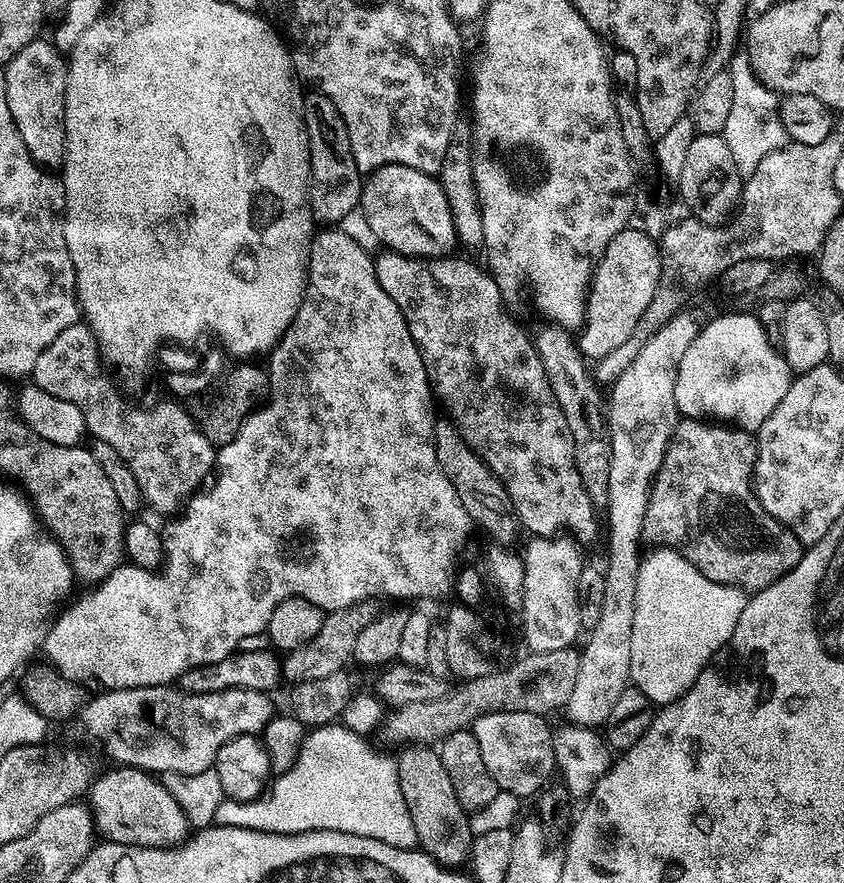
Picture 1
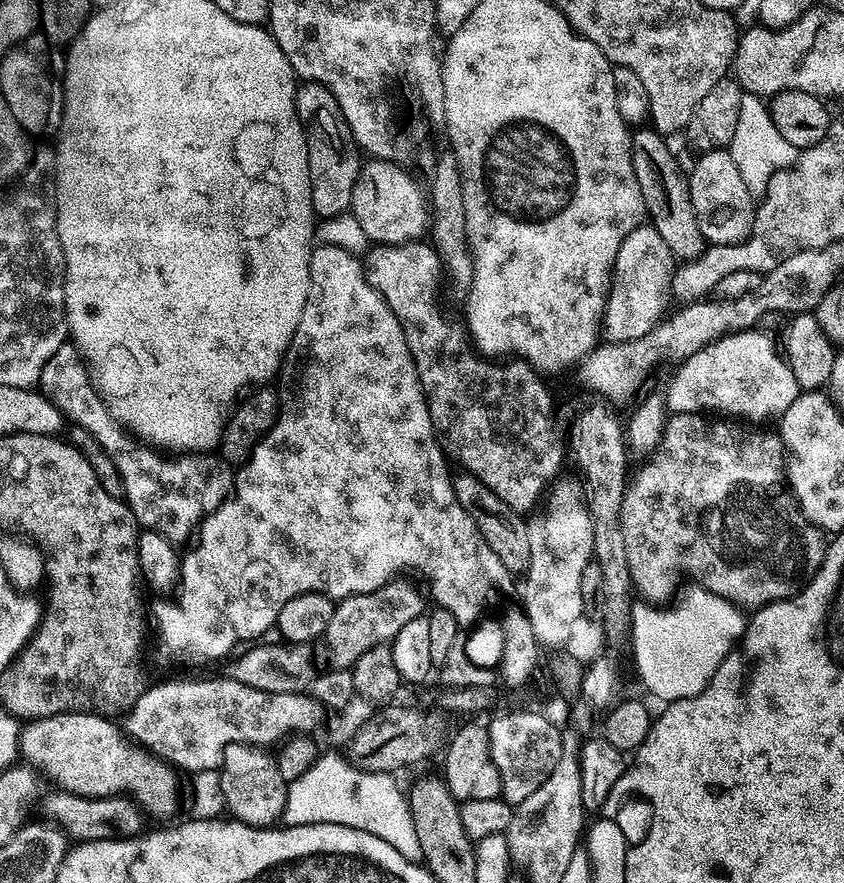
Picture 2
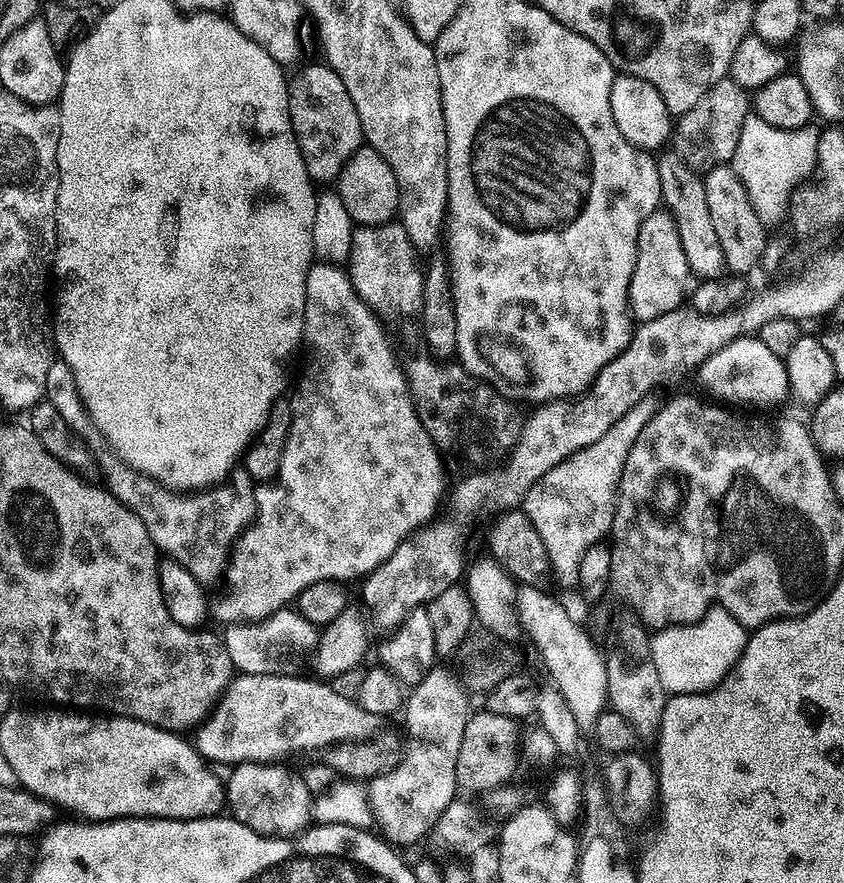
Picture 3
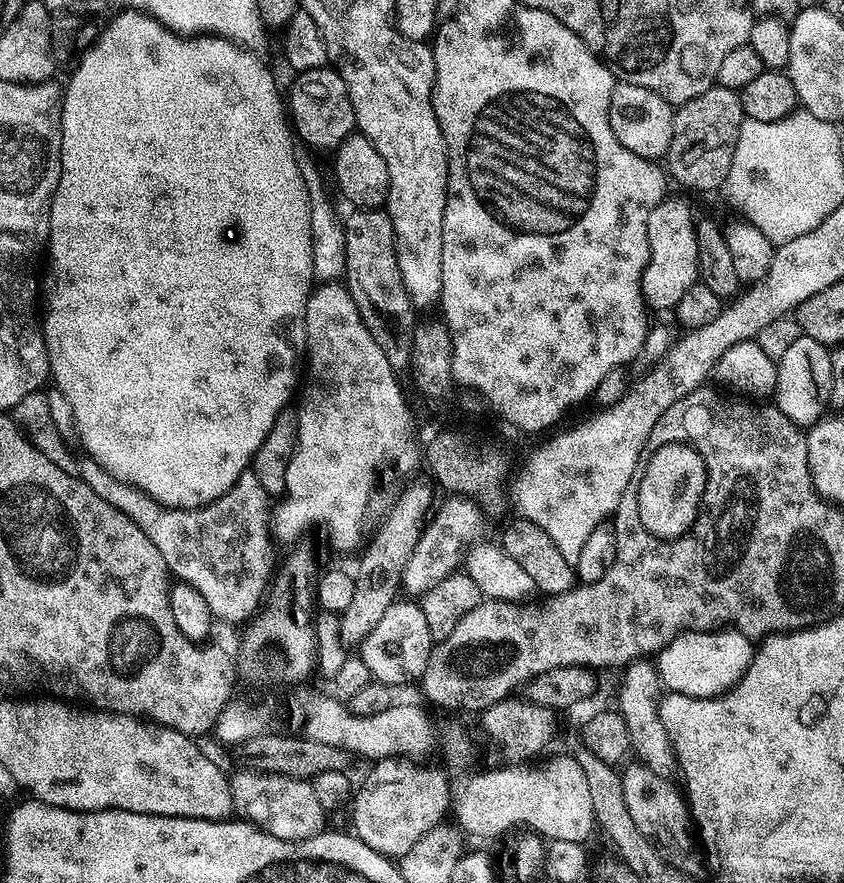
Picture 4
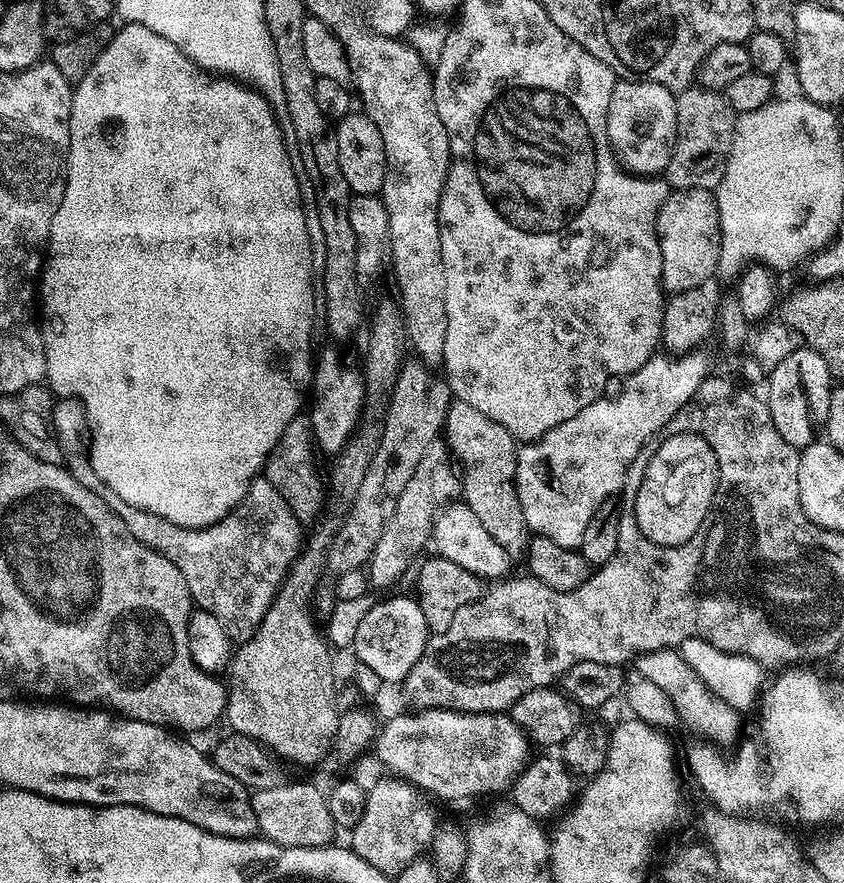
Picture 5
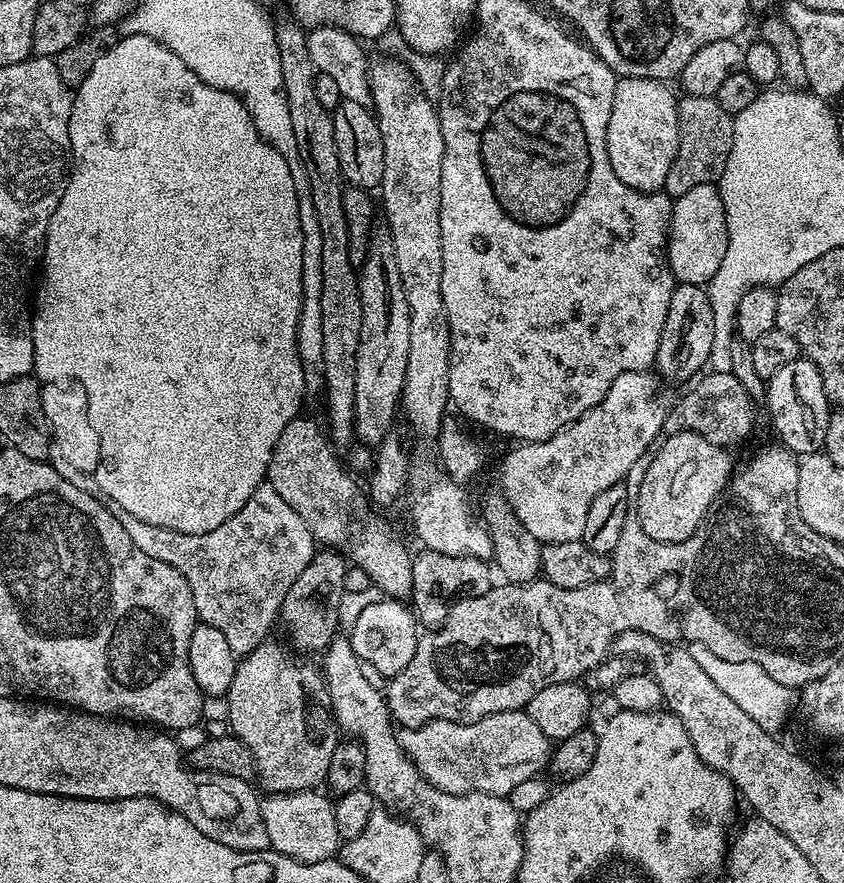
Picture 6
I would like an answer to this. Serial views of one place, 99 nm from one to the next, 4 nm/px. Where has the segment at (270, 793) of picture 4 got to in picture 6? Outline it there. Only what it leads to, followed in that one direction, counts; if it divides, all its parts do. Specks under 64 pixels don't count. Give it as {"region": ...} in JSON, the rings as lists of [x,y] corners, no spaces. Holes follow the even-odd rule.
{"region":[[[323,791],[273,792],[260,801],[262,820],[269,835],[271,851],[294,858],[303,864],[331,860],[339,853],[342,841],[334,822],[333,801]]]}

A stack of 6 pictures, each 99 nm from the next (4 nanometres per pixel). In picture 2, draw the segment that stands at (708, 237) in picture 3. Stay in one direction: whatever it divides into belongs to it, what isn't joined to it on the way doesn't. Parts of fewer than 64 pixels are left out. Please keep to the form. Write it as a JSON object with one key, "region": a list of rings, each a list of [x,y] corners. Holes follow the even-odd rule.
{"region":[[[639,129],[633,133],[632,161],[649,223],[665,239],[673,257],[687,262],[695,260],[704,252],[706,241],[698,227],[687,175],[681,170],[668,144],[669,141],[655,129]]]}

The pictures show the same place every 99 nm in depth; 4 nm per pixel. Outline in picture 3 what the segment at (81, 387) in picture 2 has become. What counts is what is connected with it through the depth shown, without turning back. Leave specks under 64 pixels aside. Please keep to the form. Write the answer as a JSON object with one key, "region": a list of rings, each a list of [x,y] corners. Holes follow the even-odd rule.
{"region":[[[53,359],[50,371],[46,373],[44,394],[54,410],[58,410],[66,418],[74,434],[82,437],[94,454],[100,467],[103,487],[108,489],[111,496],[118,498],[122,506],[142,518],[142,526],[146,526],[146,534],[150,534],[157,550],[167,559],[186,566],[186,570],[190,570],[190,574],[194,574],[201,585],[208,586],[215,576],[217,579],[226,567],[226,559],[234,539],[253,523],[256,515],[256,492],[252,477],[243,470],[236,470],[227,480],[191,494],[170,489],[131,468],[109,447],[108,439],[92,421],[92,415],[85,411],[78,386],[74,382],[74,374],[64,360]]]}

